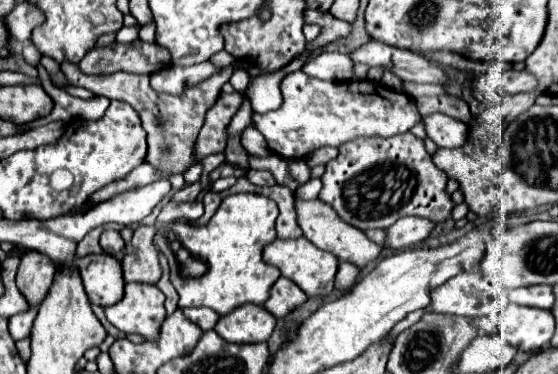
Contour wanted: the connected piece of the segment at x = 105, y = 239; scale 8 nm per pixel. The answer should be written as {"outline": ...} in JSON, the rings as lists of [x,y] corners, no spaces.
{"outline":[[[104,230],[100,234],[100,246],[106,254],[112,254],[112,252],[120,252],[124,248],[124,240],[120,236],[120,232],[116,230]]]}

